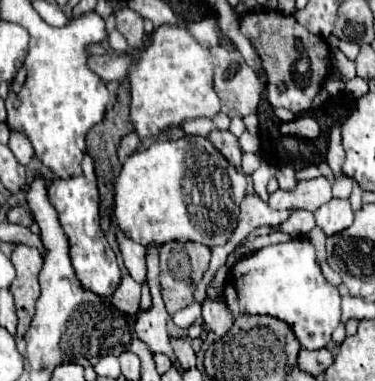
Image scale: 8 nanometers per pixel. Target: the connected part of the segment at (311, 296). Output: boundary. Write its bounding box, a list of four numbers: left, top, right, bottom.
[224,238,340,350]

